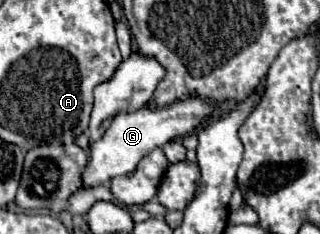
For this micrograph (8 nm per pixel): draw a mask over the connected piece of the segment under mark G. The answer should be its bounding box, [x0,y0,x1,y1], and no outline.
[81,98,213,188]

